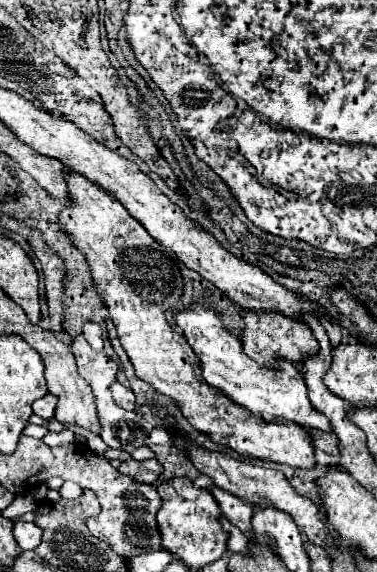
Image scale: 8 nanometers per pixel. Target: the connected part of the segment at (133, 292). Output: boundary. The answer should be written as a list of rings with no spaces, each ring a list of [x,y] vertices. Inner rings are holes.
[[[68,174],[66,182],[68,182],[70,202],[58,214],[60,228],[62,228],[62,232],[66,232],[70,236],[72,246],[84,254],[88,268],[90,268],[92,284],[110,312],[110,320],[114,322],[114,326],[118,330],[118,338],[120,338],[126,354],[130,356],[130,362],[134,364],[136,376],[140,380],[148,382],[150,386],[154,386],[160,394],[172,398],[180,406],[184,418],[196,430],[206,434],[212,442],[222,444],[246,458],[268,460],[268,462],[286,464],[292,468],[314,468],[316,466],[314,446],[312,446],[312,438],[310,438],[308,430],[300,428],[298,424],[264,422],[258,414],[252,414],[248,408],[234,404],[222,392],[218,392],[216,388],[212,388],[210,384],[206,384],[202,380],[198,356],[194,354],[194,350],[190,348],[186,338],[182,334],[178,334],[174,328],[170,328],[170,324],[166,322],[166,310],[170,310],[170,304],[178,302],[182,296],[182,274],[180,274],[176,258],[170,252],[166,252],[142,228],[142,224],[138,224],[138,220],[134,220],[126,212],[126,208],[116,198],[112,198],[108,192],[104,192],[98,184],[86,180],[82,174]]]

